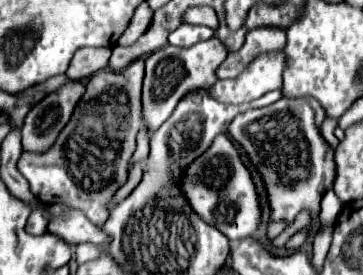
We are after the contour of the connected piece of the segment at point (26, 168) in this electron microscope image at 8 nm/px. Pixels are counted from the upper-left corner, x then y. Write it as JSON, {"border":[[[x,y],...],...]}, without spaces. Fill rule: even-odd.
{"border":[[[144,57],[132,61],[126,67],[126,73],[114,73],[108,69],[102,69],[90,77],[86,83],[86,93],[80,99],[78,107],[74,109],[74,115],[70,123],[64,127],[60,133],[56,145],[48,149],[42,155],[36,153],[22,153],[18,161],[18,171],[26,177],[30,183],[30,191],[46,205],[52,203],[62,203],[74,209],[80,209],[90,221],[96,225],[102,225],[108,219],[108,201],[112,195],[126,183],[126,169],[128,161],[136,149],[136,133],[140,131],[140,89],[142,89],[142,79],[144,79]],[[102,133],[106,133],[108,147],[102,151]]]}

